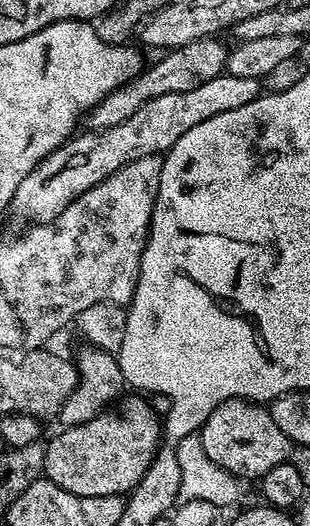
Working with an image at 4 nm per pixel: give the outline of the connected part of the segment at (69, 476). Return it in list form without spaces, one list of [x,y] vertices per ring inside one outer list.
[[[140,394],[132,395],[136,396],[119,401],[120,412],[105,410],[100,415],[90,418],[88,422],[65,427],[60,430],[64,432],[58,433],[50,442],[47,441],[44,452],[45,477],[62,486],[62,490],[86,498],[124,496],[131,493],[133,488],[137,488],[162,447],[162,416],[156,411],[151,399]]]

